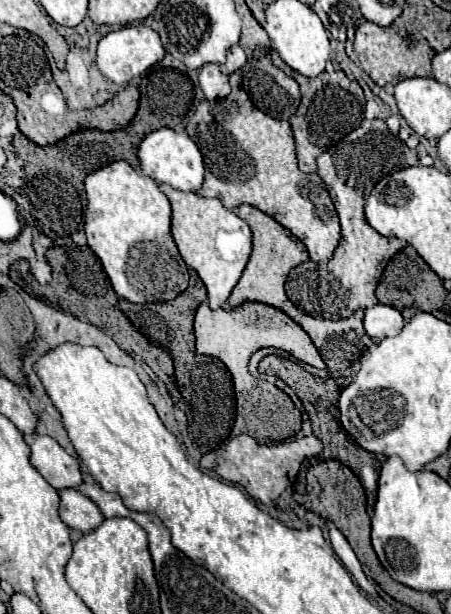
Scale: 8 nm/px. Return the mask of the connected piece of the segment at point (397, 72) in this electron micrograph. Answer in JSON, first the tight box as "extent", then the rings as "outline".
{"extent":[355,16,435,86],"outline":[[[399,16],[387,28],[377,26],[373,22],[361,24],[355,34],[355,54],[357,54],[359,66],[371,76],[371,80],[377,86],[385,86],[389,82],[397,84],[397,82],[401,82],[405,78],[413,78],[413,76],[429,78],[431,60],[435,56],[431,46],[427,46],[427,40],[423,38],[423,34],[411,24],[411,18],[405,20],[403,16]]]}

